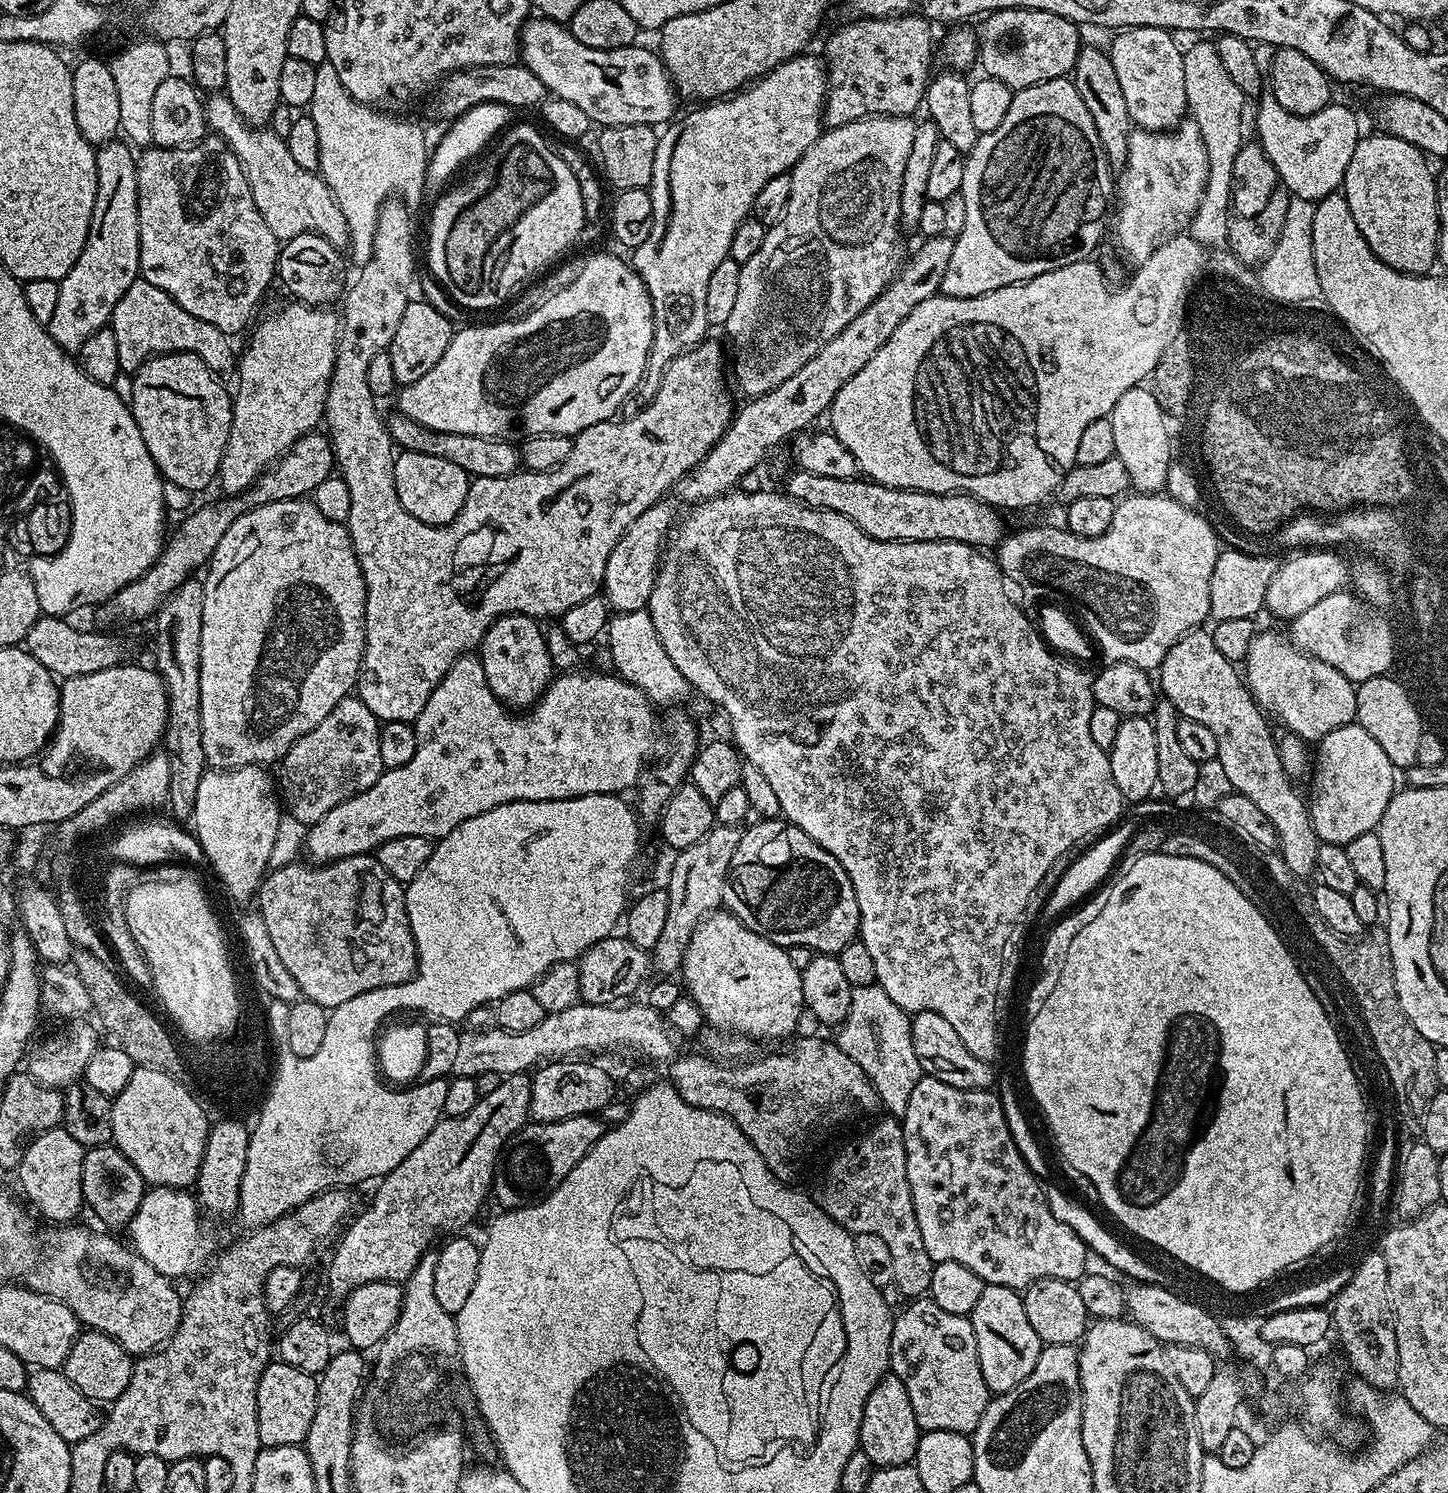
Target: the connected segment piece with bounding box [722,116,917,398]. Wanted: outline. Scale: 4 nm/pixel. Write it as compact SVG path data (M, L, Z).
M867 116L854 122L846 122L837 128L821 131L814 146L810 146L810 150L806 150L806 154L798 158L790 173L790 202L780 221L765 231L762 246L756 251L754 258L740 265L734 310L730 313L728 321L722 325L723 331L728 331L728 336L732 339L732 348L736 351L736 384L745 392L745 397L761 396L774 390L776 386L782 386L786 378L794 378L794 374L798 374L798 370L802 370L802 366L806 366L806 362L810 362L810 358L814 358L814 354L818 354L818 350L822 350L822 346L826 346L830 338L846 330L846 326L850 326L850 322L854 322L854 318L858 318L858 314L862 314L862 310L866 310L866 306L870 306L870 302L874 302L874 298L882 294L885 286L900 271L900 191L902 174L906 171L906 157L909 156L910 146L914 143L916 126L917 121L907 116Z

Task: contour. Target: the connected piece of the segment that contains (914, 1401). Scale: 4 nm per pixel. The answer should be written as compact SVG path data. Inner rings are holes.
M916 1298L904 1313L892 1322L892 1337L888 1362L891 1375L902 1378L906 1394L910 1394L910 1406L914 1406L914 1418L924 1432L950 1430L971 1434L986 1410L990 1393L982 1378L982 1366L978 1366L978 1342L974 1338L974 1326L968 1316L946 1314L931 1298Z

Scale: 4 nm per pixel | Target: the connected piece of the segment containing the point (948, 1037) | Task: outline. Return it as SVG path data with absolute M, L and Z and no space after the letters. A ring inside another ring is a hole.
M915 1013L910 1038L914 1038L914 1054L918 1054L918 1066L923 1075L938 1078L938 1082L946 1082L946 1086L954 1086L958 1090L988 1090L993 1087L996 1080L993 1065L982 1058L974 1058L974 1054L966 1050L962 1038L958 1038L954 1026L950 1026L942 1014Z

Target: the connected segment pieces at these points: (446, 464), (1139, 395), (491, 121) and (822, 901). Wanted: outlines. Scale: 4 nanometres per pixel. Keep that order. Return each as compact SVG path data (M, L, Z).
M401 451L396 457L394 486L398 490L398 498L402 502L402 506L406 506L406 510L410 514L414 514L414 518L427 524L449 524L458 514L458 510L462 510L462 502L466 502L469 483L470 476L466 470L462 470L460 466L456 466L444 458L434 457L433 454Z
M1137 386L1126 390L1112 407L1114 450L1126 466L1131 487L1140 494L1156 494L1167 485L1168 471L1174 463L1172 440L1168 437L1166 411L1152 393L1151 387Z
M486 102L466 110L461 116L451 121L447 125L448 133L437 144L435 142L428 157L423 199L428 202L436 201L441 192L449 187L453 177L465 167L463 164L467 160L475 161L499 137L500 133L513 123L512 116L514 116L514 110L510 106L498 102Z
M760 818L755 822L757 824L749 823L741 831L738 850L734 850L734 858L730 862L723 907L754 934L762 934L762 938L780 948L810 946L816 954L838 954L860 935L858 898L854 896L854 886L846 870L842 870L842 862L838 862L834 854L822 850L814 838L802 834L798 826L783 818Z

